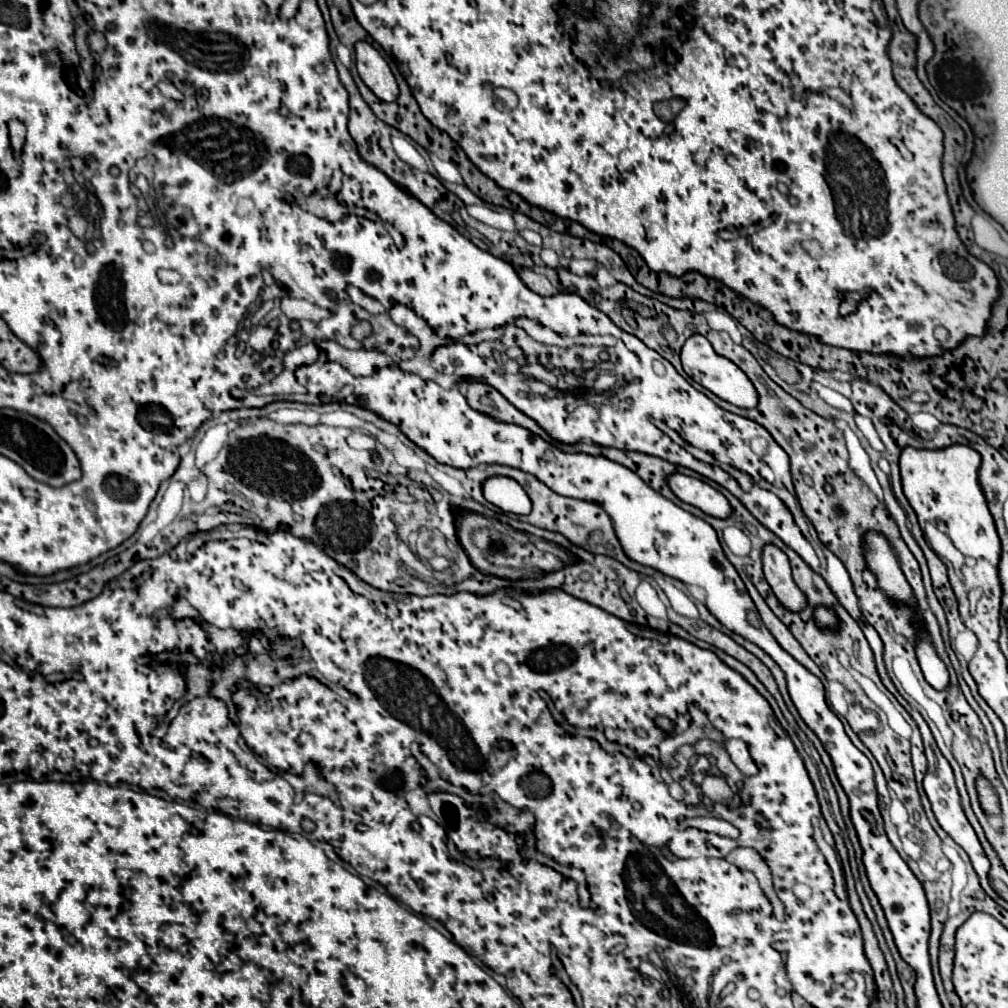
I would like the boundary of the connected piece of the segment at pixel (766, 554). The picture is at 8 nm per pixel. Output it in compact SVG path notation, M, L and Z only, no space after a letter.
M768 544L764 546L762 562L764 562L764 578L770 584L772 594L782 604L782 608L790 612L803 610L803 607L807 606L807 600L792 578L786 554L776 546Z

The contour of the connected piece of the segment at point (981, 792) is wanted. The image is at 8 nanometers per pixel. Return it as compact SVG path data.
M978 776L976 778L976 792L978 792L978 802L980 802L980 808L984 810L986 816L998 816L1000 814L1000 802L998 802L998 796L996 796L996 790L992 788L990 780L986 780L984 776Z

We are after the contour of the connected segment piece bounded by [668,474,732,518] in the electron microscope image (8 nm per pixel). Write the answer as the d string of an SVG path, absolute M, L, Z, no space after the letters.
M672 474L668 478L668 486L682 502L700 508L708 516L730 518L730 514L732 514L728 500L718 490L714 490L710 484L706 484L698 478L690 478L684 474Z

